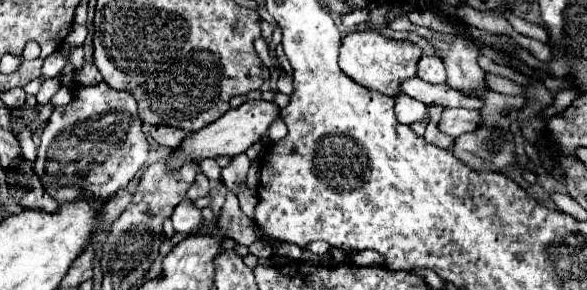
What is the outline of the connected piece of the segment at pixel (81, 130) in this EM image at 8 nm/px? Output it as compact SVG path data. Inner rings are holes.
M99 83L95 87L75 89L75 99L65 107L55 107L47 127L43 129L41 143L37 147L37 159L33 171L43 183L45 191L59 203L73 203L77 199L97 199L105 203L119 189L125 189L135 173L143 167L147 159L149 143L141 131L141 119L137 115L137 101L129 93L111 89L109 85Z

